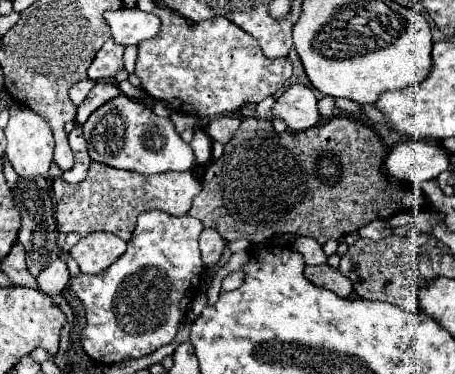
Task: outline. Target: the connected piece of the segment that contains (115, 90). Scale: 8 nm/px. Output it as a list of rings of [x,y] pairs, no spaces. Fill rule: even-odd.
[[[96,82],[94,88],[90,90],[90,94],[86,96],[86,100],[78,106],[78,116],[76,116],[76,122],[78,124],[84,124],[86,118],[96,110],[100,108],[104,102],[116,98],[120,94],[120,88],[116,84],[106,84],[106,82]]]

